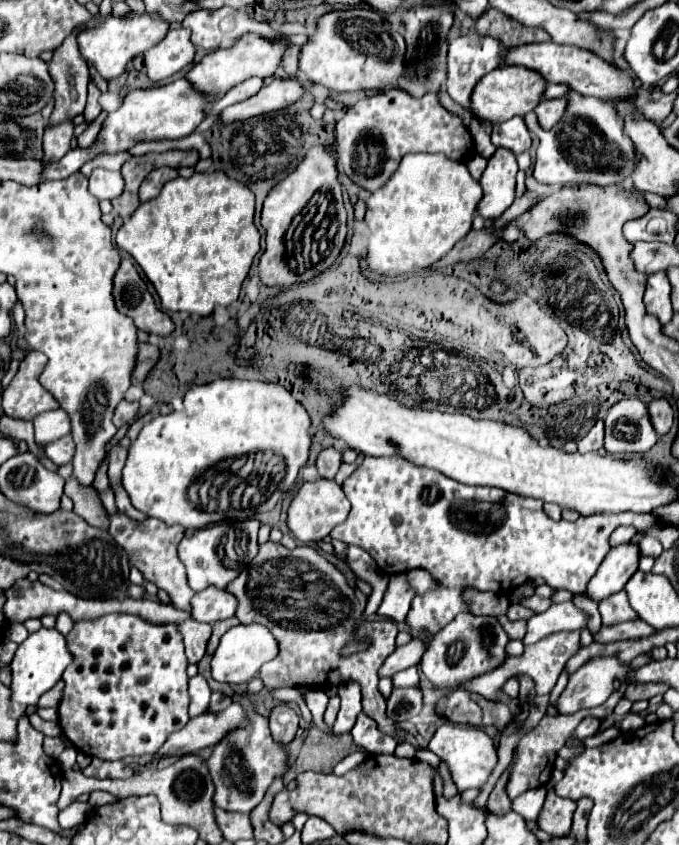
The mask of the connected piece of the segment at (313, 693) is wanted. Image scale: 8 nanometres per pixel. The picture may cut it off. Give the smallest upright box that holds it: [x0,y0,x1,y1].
[304,689,333,734]

